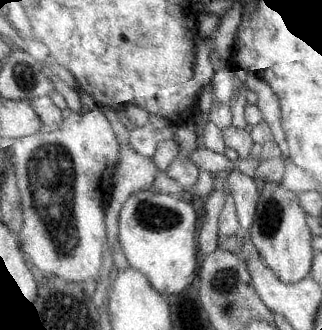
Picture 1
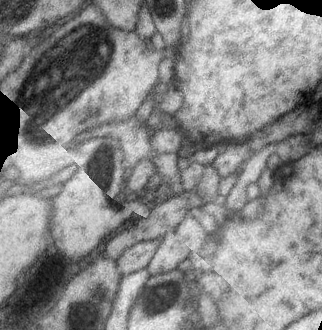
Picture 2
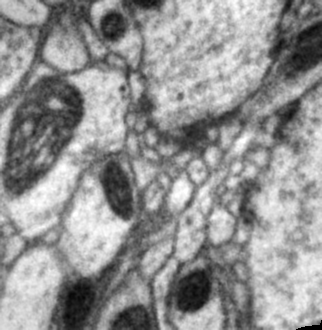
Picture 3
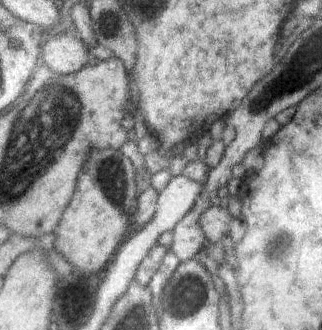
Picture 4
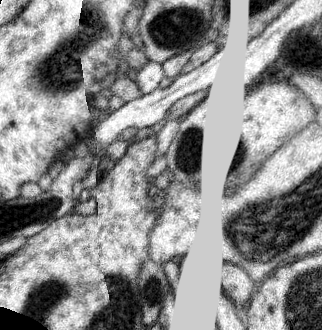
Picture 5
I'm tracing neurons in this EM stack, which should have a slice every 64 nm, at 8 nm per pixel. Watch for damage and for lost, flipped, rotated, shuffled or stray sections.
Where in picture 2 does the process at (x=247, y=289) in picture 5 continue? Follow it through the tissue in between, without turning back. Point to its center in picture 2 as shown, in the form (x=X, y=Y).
(x=121, y=0)

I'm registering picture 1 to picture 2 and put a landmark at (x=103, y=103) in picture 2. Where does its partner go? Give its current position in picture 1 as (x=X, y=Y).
(x=98, y=182)

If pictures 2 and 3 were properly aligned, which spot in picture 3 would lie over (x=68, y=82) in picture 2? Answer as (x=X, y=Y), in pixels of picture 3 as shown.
(x=51, y=126)

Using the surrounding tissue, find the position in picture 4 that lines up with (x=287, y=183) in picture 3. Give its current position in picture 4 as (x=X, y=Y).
(x=287, y=184)

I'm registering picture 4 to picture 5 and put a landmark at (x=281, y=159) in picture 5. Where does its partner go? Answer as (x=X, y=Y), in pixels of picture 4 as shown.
(x=61, y=192)

